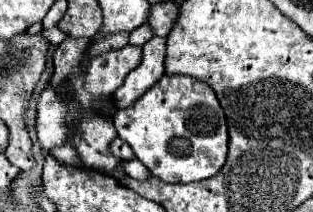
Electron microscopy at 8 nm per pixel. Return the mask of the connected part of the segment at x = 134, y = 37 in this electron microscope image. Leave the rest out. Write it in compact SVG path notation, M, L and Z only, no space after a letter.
M143 24L143 26L135 28L135 30L129 34L129 44L131 44L131 46L143 46L151 36L153 36L151 28L147 28L147 24Z

